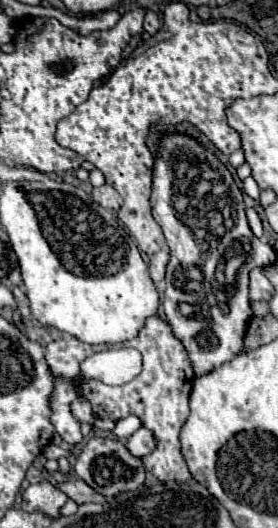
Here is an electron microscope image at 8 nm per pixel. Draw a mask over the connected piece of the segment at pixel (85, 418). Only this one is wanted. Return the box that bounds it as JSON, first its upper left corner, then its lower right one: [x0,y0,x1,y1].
[72,398,94,424]

